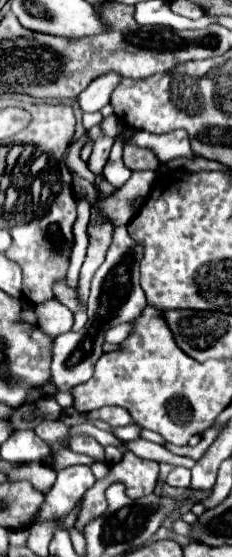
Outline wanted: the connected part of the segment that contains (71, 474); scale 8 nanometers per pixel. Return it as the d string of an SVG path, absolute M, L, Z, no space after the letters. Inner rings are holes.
M70 466L60 470L56 484L46 492L46 500L36 514L36 522L58 520L68 514L94 482L96 478L90 466Z

